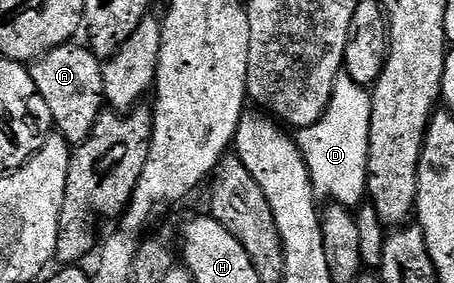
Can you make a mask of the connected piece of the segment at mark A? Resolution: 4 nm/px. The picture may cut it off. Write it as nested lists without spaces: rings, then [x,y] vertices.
[[[72,42],[64,43],[42,55],[31,67],[35,89],[43,101],[47,101],[47,109],[51,109],[56,134],[62,135],[70,145],[82,143],[91,137],[91,129],[95,129],[95,121],[106,106],[102,60],[88,46],[73,46]]]

